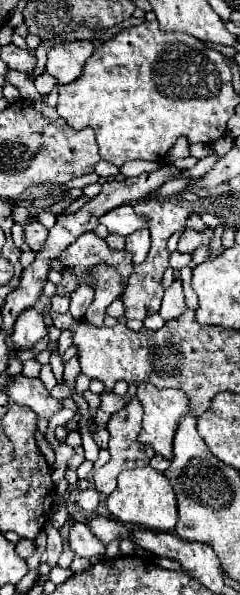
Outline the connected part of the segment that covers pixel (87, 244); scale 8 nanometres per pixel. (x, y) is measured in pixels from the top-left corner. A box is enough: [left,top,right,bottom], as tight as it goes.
[58,232,132,296]

